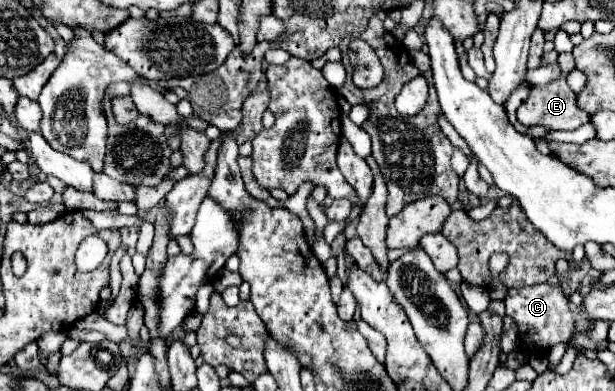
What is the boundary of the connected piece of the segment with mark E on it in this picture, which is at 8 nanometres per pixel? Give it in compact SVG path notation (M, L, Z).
M559 53L558 63L559 67L561 67L561 79L559 79L559 81L553 81L553 83L549 83L549 85L543 85L543 87L531 87L529 99L517 109L517 119L519 119L519 123L523 123L523 125L527 125L527 127L545 125L545 127L549 127L549 129L553 129L553 131L557 131L557 129L571 131L571 129L577 129L579 125L583 125L583 123L587 123L587 121L591 119L591 115L577 105L577 95L575 95L575 93L569 89L569 85L567 85L567 75L570 70L575 68L572 53Z

